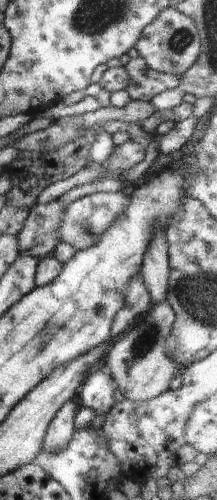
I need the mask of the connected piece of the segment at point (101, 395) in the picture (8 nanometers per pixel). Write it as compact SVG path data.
M99 366L90 370L81 388L82 404L94 410L96 414L107 414L116 403L114 401L115 388L114 380L105 368Z

